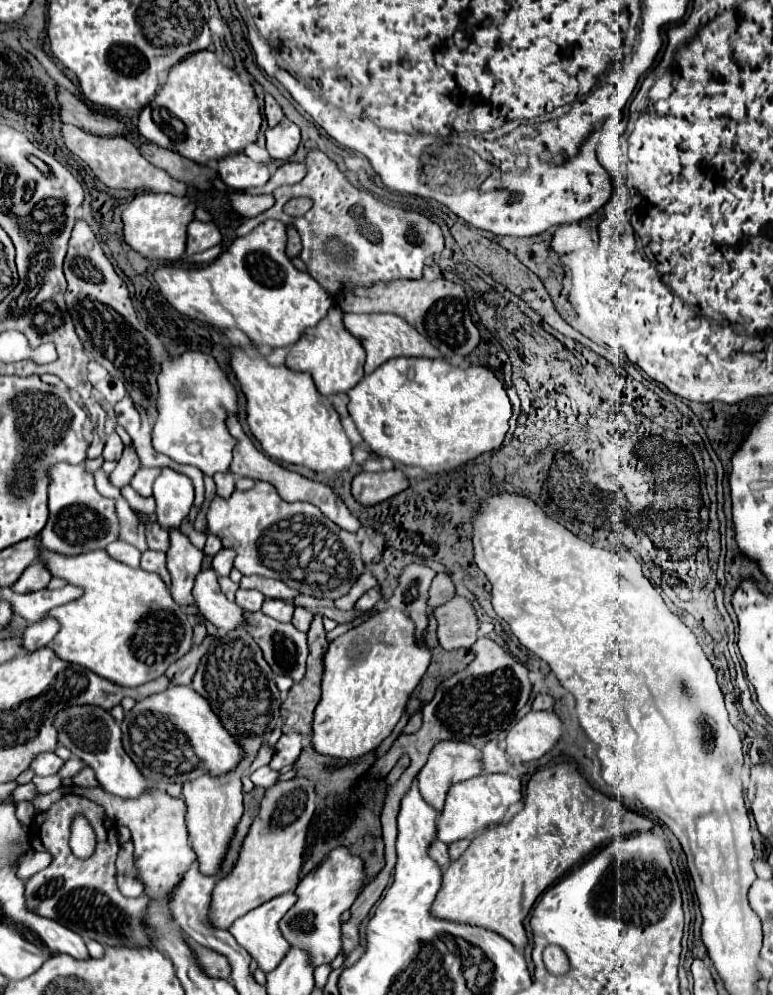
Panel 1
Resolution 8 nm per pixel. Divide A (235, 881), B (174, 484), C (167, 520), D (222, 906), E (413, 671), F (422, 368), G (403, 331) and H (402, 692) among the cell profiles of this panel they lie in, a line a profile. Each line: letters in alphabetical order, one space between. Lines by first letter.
A D
B C
E H
F
G

